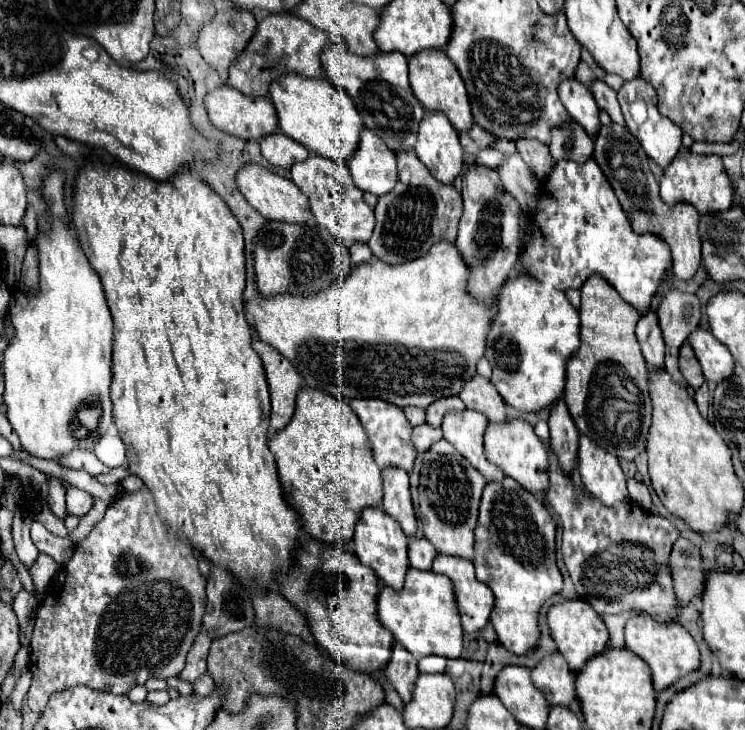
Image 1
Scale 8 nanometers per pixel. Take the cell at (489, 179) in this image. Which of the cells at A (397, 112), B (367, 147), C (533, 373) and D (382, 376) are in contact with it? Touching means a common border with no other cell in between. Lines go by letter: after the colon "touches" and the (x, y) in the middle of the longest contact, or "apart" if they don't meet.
A: apart
B: apart
C: touches (501, 287)
D: touches (469, 277)

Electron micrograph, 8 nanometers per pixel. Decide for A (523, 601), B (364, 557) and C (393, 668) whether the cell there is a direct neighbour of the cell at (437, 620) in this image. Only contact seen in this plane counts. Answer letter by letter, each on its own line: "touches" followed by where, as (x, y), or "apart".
A: apart
B: touches (402, 586)
C: touches (407, 649)

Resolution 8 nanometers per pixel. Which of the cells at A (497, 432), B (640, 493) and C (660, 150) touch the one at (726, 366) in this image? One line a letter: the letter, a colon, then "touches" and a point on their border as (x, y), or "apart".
A: apart
B: apart
C: apart

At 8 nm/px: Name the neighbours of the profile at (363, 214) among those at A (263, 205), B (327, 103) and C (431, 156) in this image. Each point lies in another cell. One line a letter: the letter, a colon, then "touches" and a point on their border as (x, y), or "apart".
A: touches (308, 202)
B: touches (329, 158)
C: apart

